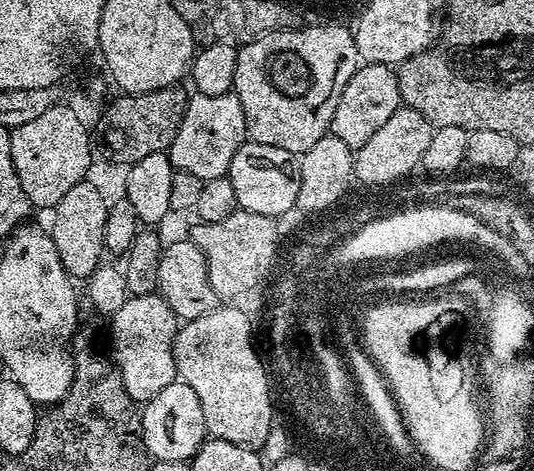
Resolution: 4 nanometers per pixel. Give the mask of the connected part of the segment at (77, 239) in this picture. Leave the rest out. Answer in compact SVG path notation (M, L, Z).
M86 179L78 186L74 186L62 197L56 207L51 209L52 224L50 231L54 246L58 246L58 258L62 258L62 266L73 278L87 278L92 271L101 267L103 256L106 256L104 247L104 231L106 230L106 214L108 204L98 194Z

